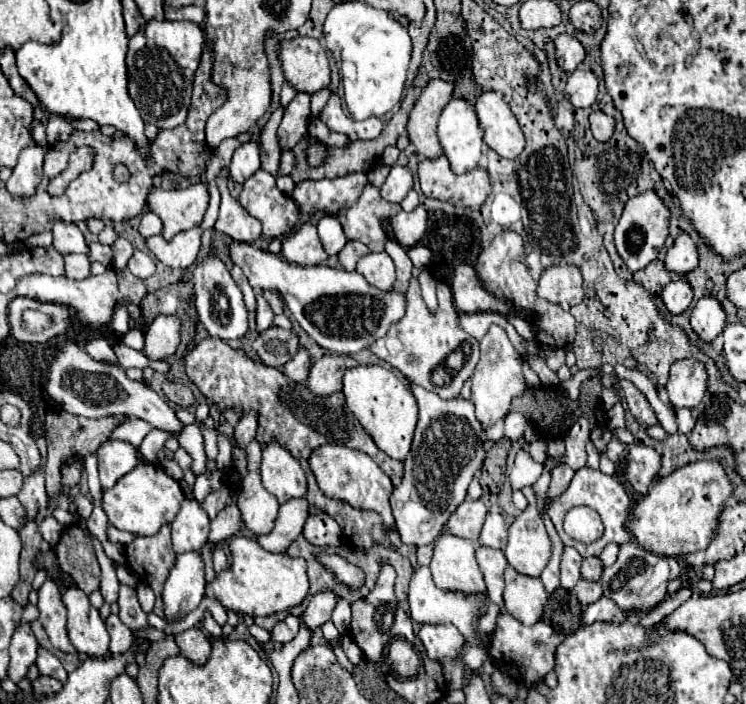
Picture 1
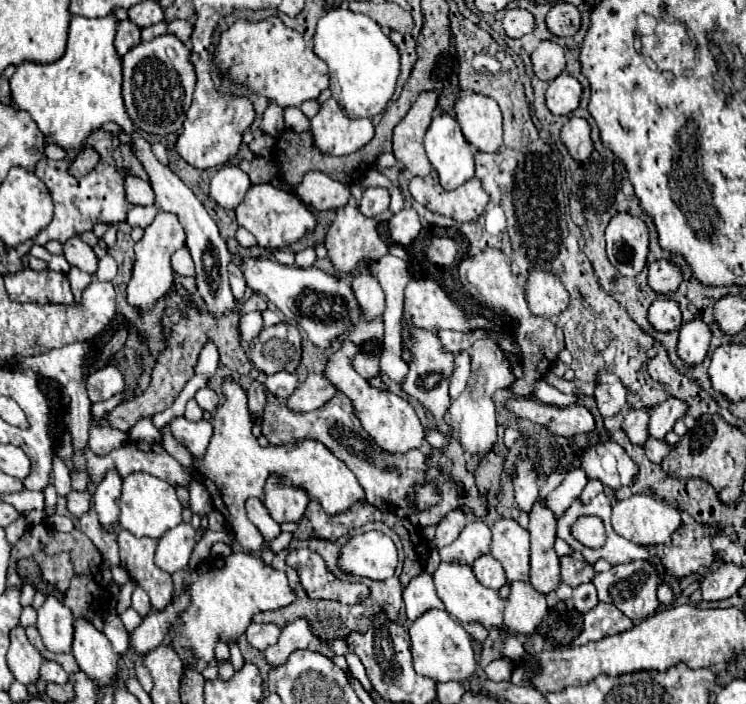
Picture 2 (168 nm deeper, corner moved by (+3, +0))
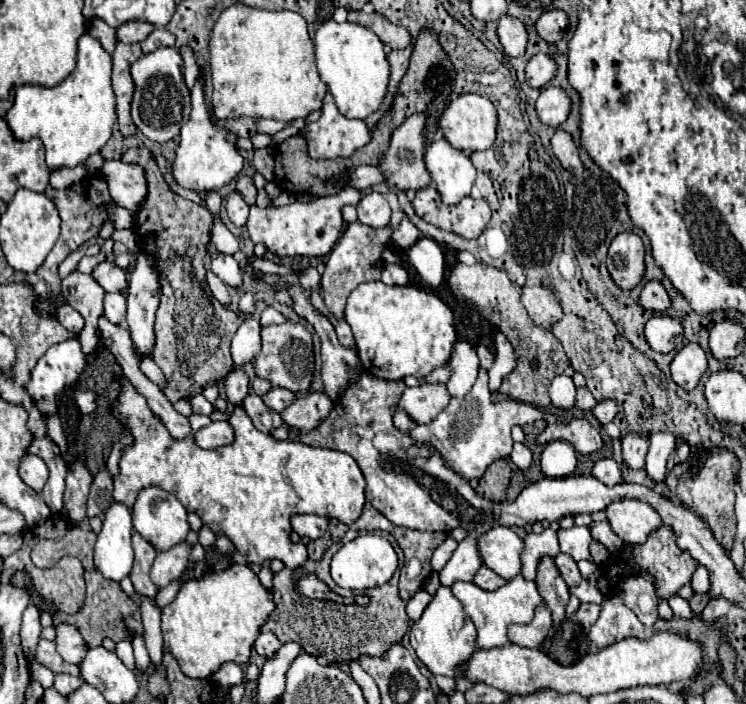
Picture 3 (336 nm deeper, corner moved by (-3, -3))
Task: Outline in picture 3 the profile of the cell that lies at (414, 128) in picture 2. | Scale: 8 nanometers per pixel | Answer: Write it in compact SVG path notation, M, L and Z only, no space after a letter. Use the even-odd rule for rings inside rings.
M414 114L410 118L406 118L394 132L390 138L390 148L386 150L384 158L380 160L378 168L384 174L384 180L394 186L400 192L408 192L408 190L422 190L426 186L430 186L430 174L426 172L424 166L424 122L426 116L424 114Z

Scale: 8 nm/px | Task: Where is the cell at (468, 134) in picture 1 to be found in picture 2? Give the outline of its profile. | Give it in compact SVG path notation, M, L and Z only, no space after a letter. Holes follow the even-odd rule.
M440 113L440 115L436 115L432 119L432 123L430 123L428 131L426 131L424 147L426 147L426 153L428 153L428 159L430 159L432 167L440 175L440 183L442 183L444 189L456 189L456 187L460 187L462 183L466 183L468 179L474 177L472 145L462 135L460 123L456 121L456 117L452 113Z

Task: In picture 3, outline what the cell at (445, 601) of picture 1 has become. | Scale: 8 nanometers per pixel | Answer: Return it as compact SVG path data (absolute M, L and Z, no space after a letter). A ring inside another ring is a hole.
M418 590L418 592L408 600L408 604L406 604L406 614L408 614L408 618L416 622L416 620L422 616L426 604L430 604L430 600L432 600L432 596L430 596L426 590Z

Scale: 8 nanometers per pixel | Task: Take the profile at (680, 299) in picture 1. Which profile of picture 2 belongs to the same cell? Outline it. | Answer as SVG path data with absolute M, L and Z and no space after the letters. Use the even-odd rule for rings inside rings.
M658 295L656 301L650 305L648 319L658 331L678 329L682 325L682 311L678 307L678 301L666 295Z

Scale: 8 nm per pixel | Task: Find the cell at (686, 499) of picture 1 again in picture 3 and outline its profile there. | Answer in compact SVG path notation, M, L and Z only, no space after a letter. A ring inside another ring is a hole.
M616 500L604 512L614 534L626 544L642 544L654 528L662 526L660 516L640 500Z

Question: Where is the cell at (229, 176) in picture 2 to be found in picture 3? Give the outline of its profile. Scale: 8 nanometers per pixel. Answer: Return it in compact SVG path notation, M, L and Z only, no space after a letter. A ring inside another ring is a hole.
M232 192L226 202L226 212L228 212L230 222L234 226L242 228L246 224L246 216L248 216L248 204L242 200L242 196L238 192Z

